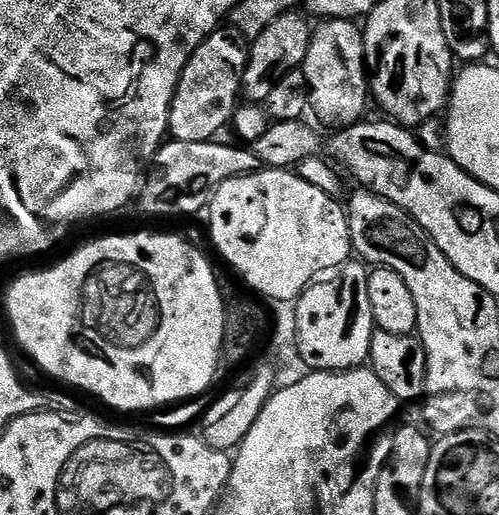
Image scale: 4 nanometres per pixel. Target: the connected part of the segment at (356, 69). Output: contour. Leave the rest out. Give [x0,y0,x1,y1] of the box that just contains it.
[301,19,371,126]

